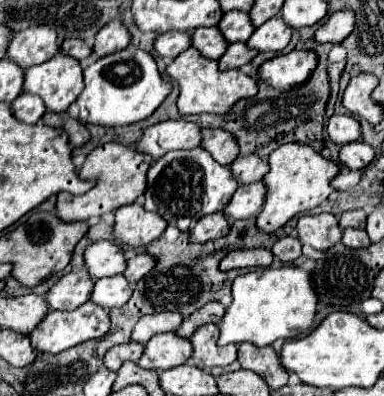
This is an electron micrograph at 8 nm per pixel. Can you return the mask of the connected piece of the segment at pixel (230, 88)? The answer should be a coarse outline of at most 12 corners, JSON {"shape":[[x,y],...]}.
{"shape":[[195,47],[167,67],[181,115],[225,115],[257,93],[239,69],[219,71]]}

